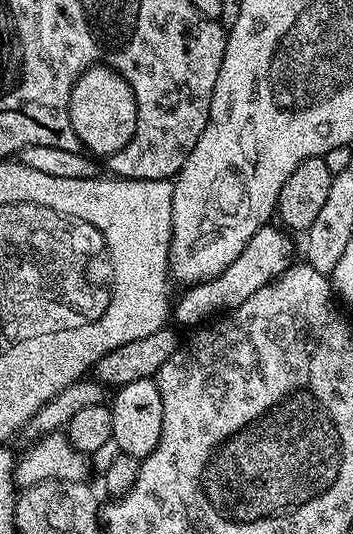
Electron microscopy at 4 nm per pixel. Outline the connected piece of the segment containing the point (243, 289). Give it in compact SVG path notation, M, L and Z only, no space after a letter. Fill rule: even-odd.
M274 228L258 229L256 235L252 235L252 239L248 239L248 247L244 247L244 251L240 251L240 255L236 255L236 259L232 259L232 263L228 263L228 267L224 267L224 271L220 271L220 275L202 281L198 285L189 286L183 292L186 294L179 301L177 298L176 304L173 306L173 320L178 320L182 325L194 325L190 327L201 326L203 322L215 315L238 309L240 303L244 303L244 299L248 299L248 295L256 295L256 291L260 291L260 287L272 283L281 273L288 271L296 261L294 245L290 242L291 234L285 228Z

